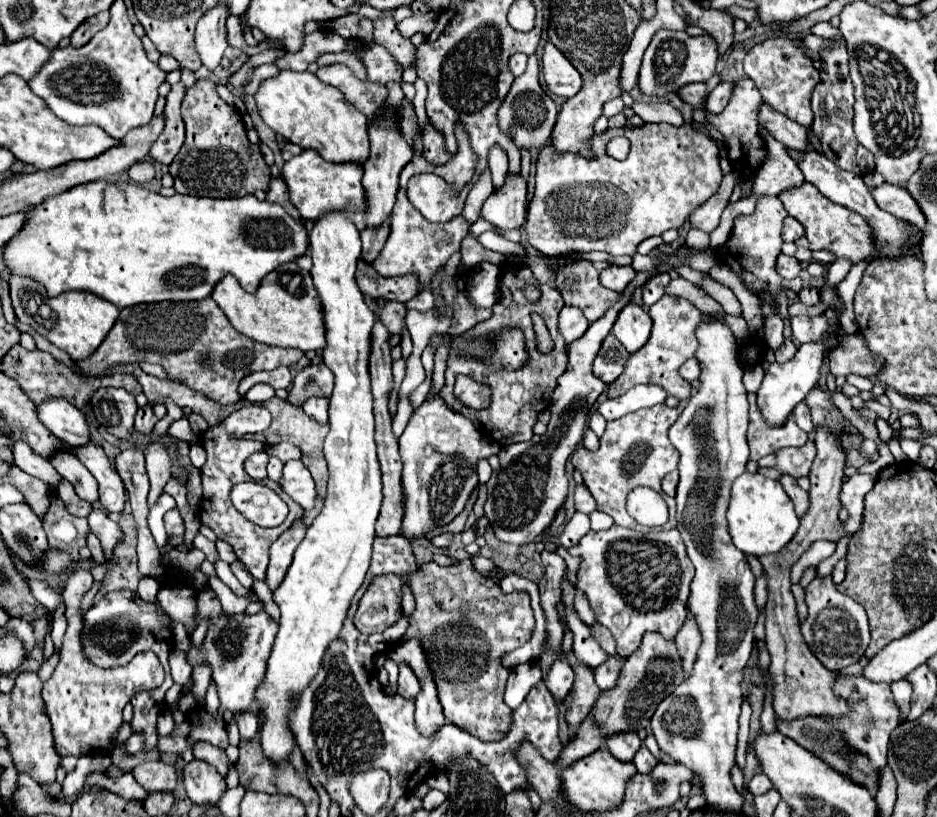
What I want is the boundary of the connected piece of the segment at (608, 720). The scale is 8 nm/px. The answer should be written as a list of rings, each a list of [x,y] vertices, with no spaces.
[[[659,632],[645,634],[637,652],[625,660],[617,684],[601,692],[595,704],[595,720],[601,726],[603,736],[625,730],[643,730],[651,720],[657,704],[667,698],[683,680],[685,672],[681,672],[681,656],[677,656],[675,640],[665,640]]]

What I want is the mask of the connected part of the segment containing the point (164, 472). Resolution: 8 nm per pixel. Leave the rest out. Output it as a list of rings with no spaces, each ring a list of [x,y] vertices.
[[[153,442],[145,450],[145,460],[147,460],[147,474],[151,480],[151,490],[147,498],[147,506],[155,506],[159,496],[163,494],[165,484],[171,480],[171,456],[165,448],[163,442]]]

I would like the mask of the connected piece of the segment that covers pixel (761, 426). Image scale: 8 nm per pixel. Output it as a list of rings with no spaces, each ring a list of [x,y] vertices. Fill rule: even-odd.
[[[749,394],[749,432],[747,432],[747,440],[749,440],[749,450],[751,456],[749,460],[759,460],[771,452],[777,452],[781,448],[787,446],[801,446],[807,444],[807,432],[803,432],[795,420],[793,414],[787,416],[785,424],[777,426],[777,428],[769,428],[769,424],[765,424],[765,418],[761,416],[757,404],[755,404],[755,394]]]

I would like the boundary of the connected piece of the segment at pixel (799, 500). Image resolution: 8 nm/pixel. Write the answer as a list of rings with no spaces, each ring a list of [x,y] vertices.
[[[783,474],[783,476],[779,478],[779,482],[783,484],[783,488],[785,488],[787,496],[793,500],[797,516],[799,516],[799,518],[803,518],[803,516],[805,516],[805,512],[809,510],[809,492],[801,490],[801,488],[797,486],[797,482],[793,480],[793,476],[787,476],[787,474]]]

